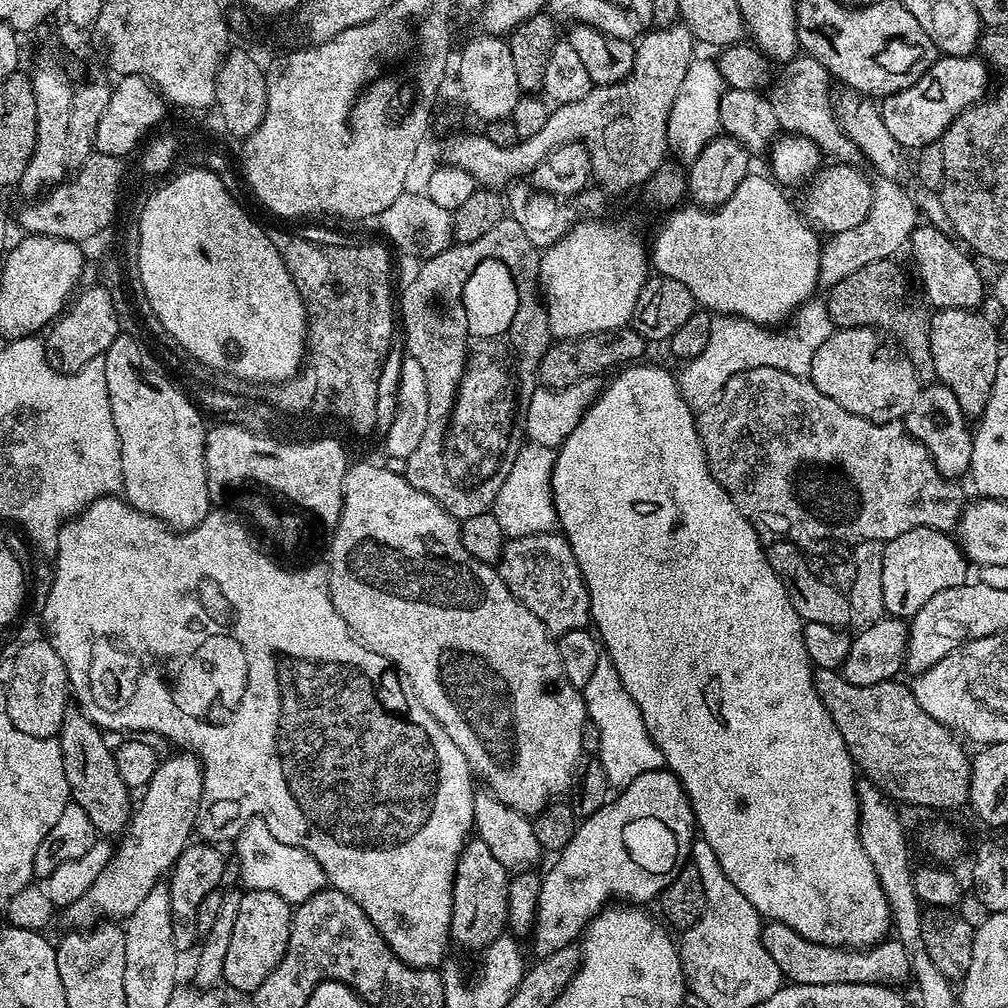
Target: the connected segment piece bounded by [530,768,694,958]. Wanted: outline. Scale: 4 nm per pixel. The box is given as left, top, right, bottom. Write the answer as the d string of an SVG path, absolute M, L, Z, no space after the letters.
M664 768L638 774L630 786L617 791L607 804L577 823L574 838L570 838L568 845L553 859L556 861L549 866L548 873L543 873L536 921L530 933L533 957L549 956L554 954L554 950L569 947L592 917L604 911L609 902L644 906L647 900L655 901L660 892L666 890L666 886L670 886L674 877L684 869L685 864L689 863L693 839L692 807L679 778Z

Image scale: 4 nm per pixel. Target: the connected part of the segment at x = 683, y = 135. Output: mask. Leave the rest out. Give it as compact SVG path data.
M693 59L692 65L686 70L686 78L682 78L682 86L678 86L678 98L674 98L674 106L670 110L668 119L668 147L672 152L676 151L684 159L684 162L691 162L694 158L698 158L698 154L721 131L718 106L720 105L720 95L725 90L724 78L719 72L719 66L715 59Z

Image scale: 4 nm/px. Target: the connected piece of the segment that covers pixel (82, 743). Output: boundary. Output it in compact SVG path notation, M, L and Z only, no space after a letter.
M72 706L67 709L62 718L62 726L58 737L62 750L62 770L66 770L66 782L71 803L82 806L86 814L90 814L90 822L94 822L97 833L104 838L119 837L127 829L129 819L134 811L134 800L131 800L130 790L126 782L122 782L122 774L118 774L113 745L108 745L105 733L85 718L79 708Z

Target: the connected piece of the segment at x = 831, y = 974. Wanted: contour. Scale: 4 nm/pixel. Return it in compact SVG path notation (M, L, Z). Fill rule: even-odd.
M769 921L761 927L760 937L767 954L777 963L780 975L789 983L800 985L822 985L822 984L842 984L842 983L872 983L898 984L911 975L909 956L904 946L896 938L888 938L867 949L850 949L826 946L824 943L810 942L804 939L797 931L790 929L784 923Z

